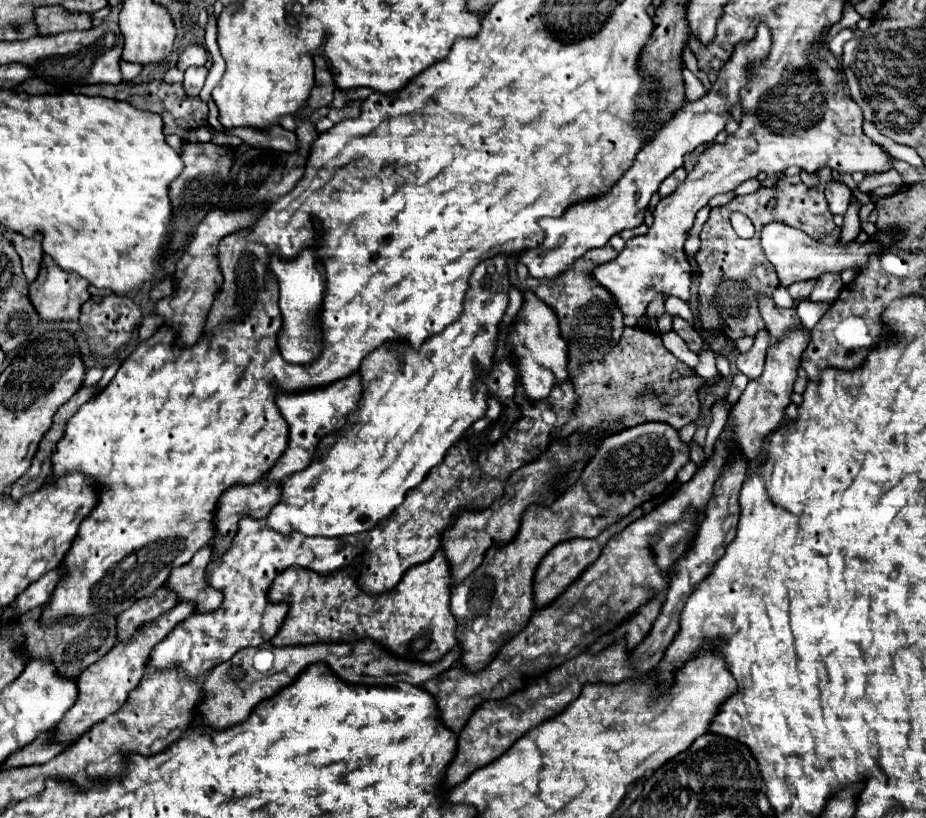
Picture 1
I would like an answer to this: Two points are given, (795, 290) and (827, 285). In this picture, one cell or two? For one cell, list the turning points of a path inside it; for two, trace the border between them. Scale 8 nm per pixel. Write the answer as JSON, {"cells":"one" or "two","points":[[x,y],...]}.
{"cells":"two","points":[[809,299],[812,290],[816,287],[816,284],[818,283],[818,279]]}

